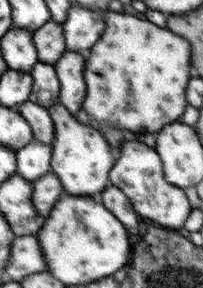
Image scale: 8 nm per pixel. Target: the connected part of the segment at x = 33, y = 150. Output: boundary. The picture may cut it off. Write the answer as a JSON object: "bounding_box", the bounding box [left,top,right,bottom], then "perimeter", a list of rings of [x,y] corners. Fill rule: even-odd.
{"bounding_box":[16,139,52,183],"perimeter":[[[35,139],[29,146],[16,152],[17,174],[27,182],[35,183],[52,172],[52,145],[44,145]]]}

